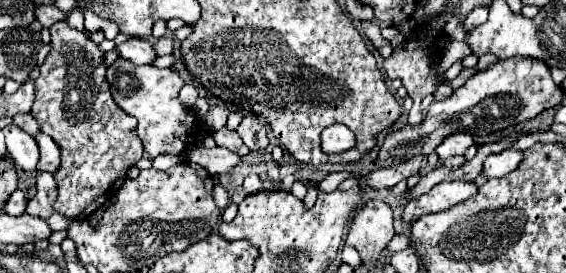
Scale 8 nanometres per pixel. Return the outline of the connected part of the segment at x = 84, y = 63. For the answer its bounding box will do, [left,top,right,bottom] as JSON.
[31,22,143,218]

